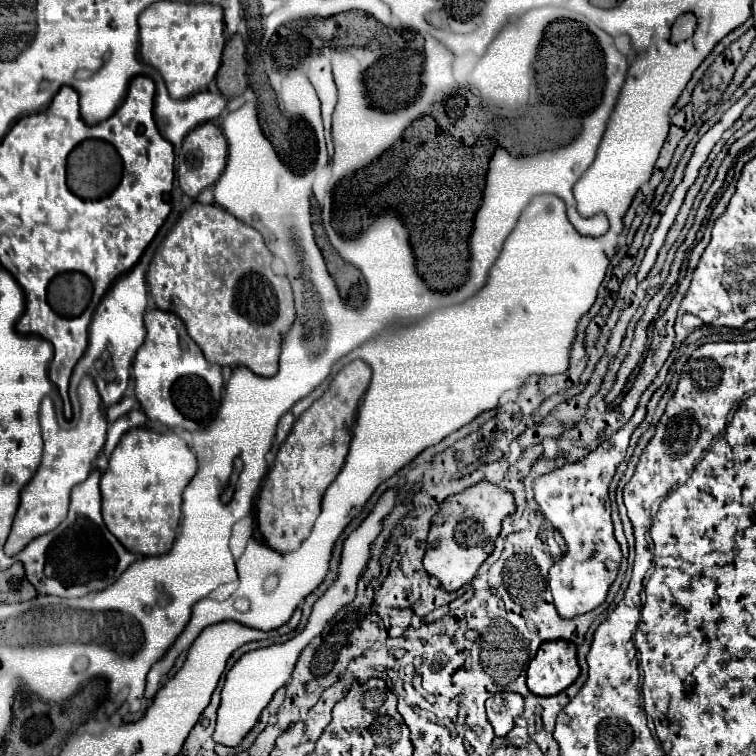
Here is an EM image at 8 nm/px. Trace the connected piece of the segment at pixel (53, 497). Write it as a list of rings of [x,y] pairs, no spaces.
[[[83,377],[79,385],[79,403],[81,403],[81,421],[73,419],[67,426],[59,427],[55,419],[55,407],[49,397],[41,401],[39,409],[39,421],[41,421],[41,433],[43,433],[43,463],[33,475],[33,479],[25,485],[21,491],[21,505],[17,509],[13,529],[9,533],[9,539],[5,543],[7,555],[17,555],[27,547],[29,541],[33,541],[39,535],[45,535],[53,531],[65,517],[69,507],[69,493],[75,485],[83,483],[89,477],[91,463],[97,457],[97,453],[105,445],[107,437],[107,419],[101,411],[101,397],[97,393],[97,387],[93,385],[91,377]]]

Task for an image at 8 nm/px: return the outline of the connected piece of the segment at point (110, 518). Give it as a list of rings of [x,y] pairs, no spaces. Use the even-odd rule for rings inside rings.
[[[127,431],[115,447],[107,471],[101,475],[103,521],[131,553],[163,555],[173,547],[181,521],[181,495],[193,479],[197,461],[193,451],[173,431]]]

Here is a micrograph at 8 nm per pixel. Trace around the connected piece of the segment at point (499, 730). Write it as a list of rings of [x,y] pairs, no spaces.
[[[497,693],[487,699],[487,717],[497,737],[505,737],[513,729],[515,717],[523,713],[523,697],[517,693]]]

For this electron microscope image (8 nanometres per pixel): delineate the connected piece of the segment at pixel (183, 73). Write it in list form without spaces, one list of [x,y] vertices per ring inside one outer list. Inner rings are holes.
[[[157,1],[139,15],[139,55],[141,61],[155,67],[173,99],[191,97],[207,89],[221,65],[225,47],[223,9],[211,3],[173,3]]]

